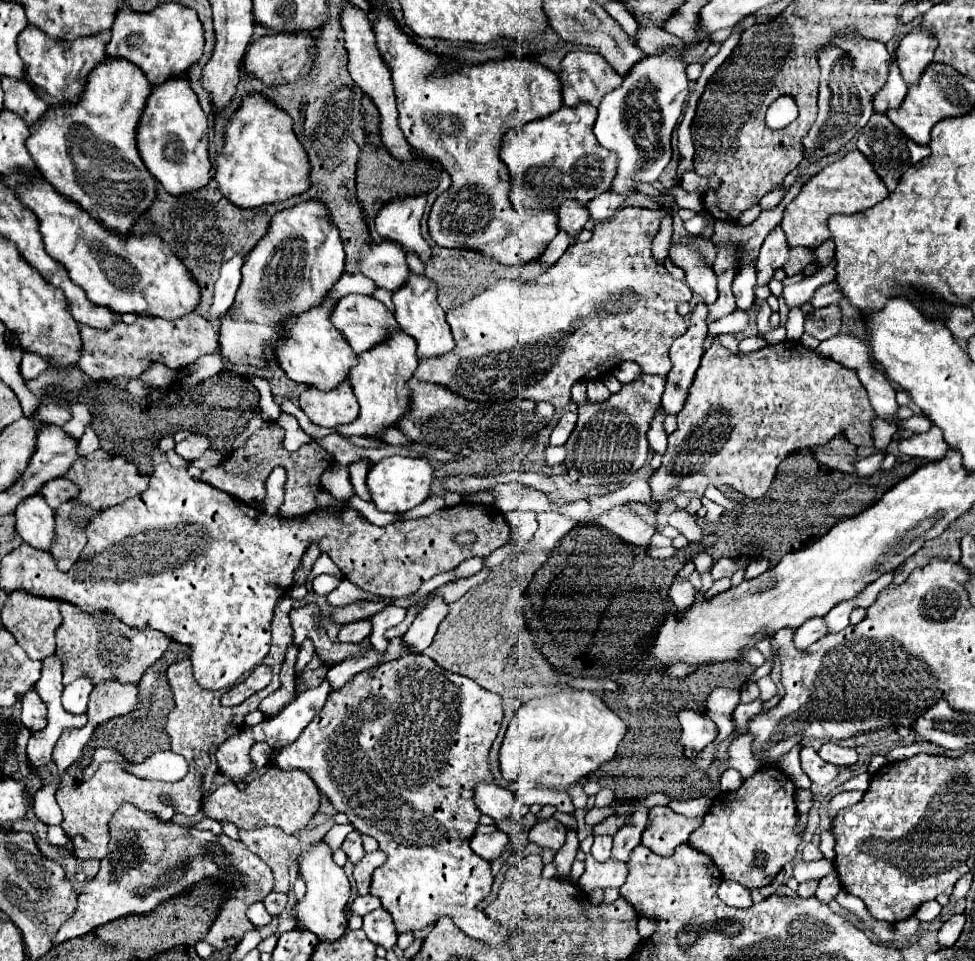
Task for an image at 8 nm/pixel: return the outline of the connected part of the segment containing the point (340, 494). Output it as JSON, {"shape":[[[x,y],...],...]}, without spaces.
{"shape":[[[331,466],[323,473],[321,477],[321,485],[330,492],[334,498],[338,500],[348,500],[354,496],[354,488],[350,483],[349,469],[347,466],[339,466],[332,468]]]}

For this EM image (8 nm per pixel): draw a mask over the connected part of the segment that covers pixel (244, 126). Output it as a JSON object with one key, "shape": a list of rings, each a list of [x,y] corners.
{"shape":[[[258,94],[246,96],[242,100],[242,106],[234,112],[232,120],[226,126],[226,144],[224,144],[224,150],[216,158],[214,180],[218,182],[218,188],[222,190],[222,194],[232,204],[238,204],[238,208],[260,208],[266,204],[284,202],[292,196],[304,194],[310,188],[310,184],[308,184],[310,170],[312,168],[308,164],[308,154],[304,152],[304,146],[298,142],[298,138],[292,130],[290,116]]]}

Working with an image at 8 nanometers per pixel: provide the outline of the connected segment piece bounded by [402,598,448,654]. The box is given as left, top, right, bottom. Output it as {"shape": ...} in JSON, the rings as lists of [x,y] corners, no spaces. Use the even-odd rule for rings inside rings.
{"shape":[[[442,598],[430,600],[430,604],[416,616],[410,630],[402,636],[404,646],[412,654],[422,654],[422,650],[426,650],[432,644],[438,624],[444,620],[446,614],[448,614],[448,606],[442,602]]]}

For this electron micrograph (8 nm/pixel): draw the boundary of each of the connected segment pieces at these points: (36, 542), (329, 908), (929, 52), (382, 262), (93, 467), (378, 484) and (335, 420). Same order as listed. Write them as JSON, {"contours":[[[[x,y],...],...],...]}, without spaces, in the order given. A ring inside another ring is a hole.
{"contours":[[[[38,494],[26,498],[16,508],[16,532],[38,550],[50,550],[54,542],[54,512]]],[[[324,838],[304,848],[302,854],[296,858],[296,864],[298,864],[298,874],[306,882],[306,896],[294,902],[292,906],[294,920],[300,922],[302,930],[314,932],[320,942],[338,940],[340,936],[344,936],[344,930],[348,930],[346,904],[350,900],[350,882],[348,882],[346,872],[332,860],[332,850],[324,842]],[[330,926],[336,926],[336,936],[324,936],[324,932],[328,932]]],[[[914,28],[900,40],[896,48],[896,60],[906,86],[916,86],[920,82],[924,68],[928,68],[928,64],[932,62],[934,50],[936,40],[932,38],[932,34],[920,32],[918,28]]],[[[382,240],[380,244],[366,242],[362,254],[360,272],[376,286],[396,292],[408,282],[410,270],[406,264],[406,254],[398,244],[390,244],[388,240]]],[[[110,456],[108,460],[86,460],[86,458],[80,458],[68,470],[68,474],[64,478],[76,482],[82,488],[82,494],[80,494],[82,504],[88,506],[88,508],[94,508],[94,510],[104,510],[104,508],[116,506],[116,504],[124,502],[126,498],[144,492],[146,486],[148,486],[148,476],[140,476],[138,468],[132,462],[124,460],[122,456]]],[[[390,456],[374,464],[366,480],[376,508],[380,512],[392,512],[392,514],[406,512],[422,504],[430,496],[432,482],[434,482],[434,468],[426,458],[402,458],[402,456]]],[[[348,380],[330,392],[306,388],[298,398],[298,406],[306,412],[312,424],[326,428],[348,424],[358,416],[358,400],[352,394]]]]}

